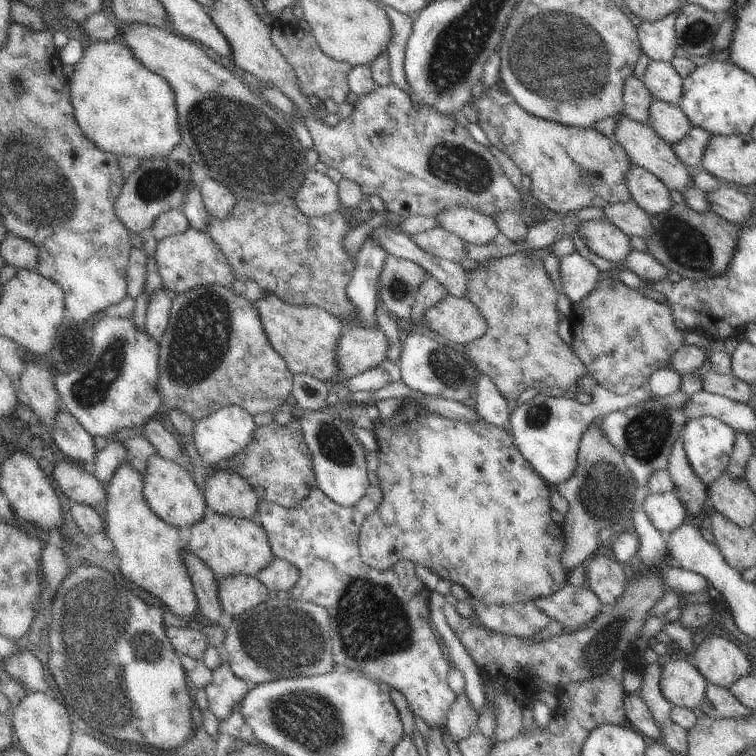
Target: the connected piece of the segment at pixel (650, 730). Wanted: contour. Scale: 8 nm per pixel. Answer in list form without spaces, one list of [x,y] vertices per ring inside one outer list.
[[[625,692],[624,708],[630,724],[639,732],[655,739],[661,739],[662,732],[650,712],[650,707],[642,700],[640,695]]]

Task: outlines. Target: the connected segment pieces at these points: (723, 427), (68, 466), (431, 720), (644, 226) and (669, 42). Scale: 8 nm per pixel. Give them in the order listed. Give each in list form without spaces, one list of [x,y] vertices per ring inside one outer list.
[[[710,415],[689,420],[686,424],[681,436],[686,456],[694,474],[706,486],[712,484],[712,480],[716,480],[722,472],[727,470],[735,445],[735,436],[738,433],[730,425],[724,424],[719,418]]]
[[[62,460],[58,466],[54,466],[52,475],[58,488],[72,503],[94,506],[106,498],[100,480],[91,473],[89,467]]]
[[[369,485],[359,504],[344,508],[316,487],[296,508],[283,507],[259,498],[258,518],[268,534],[275,558],[290,561],[298,569],[298,582],[288,590],[291,599],[313,601],[328,610],[334,662],[350,670],[360,670],[374,681],[400,690],[416,716],[420,716],[428,725],[445,728],[447,714],[456,695],[448,686],[448,672],[452,663],[430,618],[431,590],[416,574],[417,564],[414,562],[398,561],[382,571],[368,566],[359,553],[359,532],[363,522],[380,506],[382,500],[378,485]]]
[[[632,199],[624,202],[612,202],[602,208],[606,218],[629,237],[646,239],[652,234],[652,222],[647,212]]]
[[[685,1],[678,10],[658,22],[642,21],[637,27],[641,50],[651,60],[672,62],[674,50],[677,48],[676,18],[684,4]]]

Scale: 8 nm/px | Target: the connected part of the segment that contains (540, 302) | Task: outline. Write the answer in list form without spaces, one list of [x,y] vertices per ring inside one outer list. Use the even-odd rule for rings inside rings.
[[[520,250],[513,255],[502,258],[488,258],[478,262],[475,269],[466,271],[468,288],[464,298],[470,300],[480,314],[486,319],[486,332],[481,338],[462,347],[469,361],[481,374],[486,374],[494,381],[500,394],[508,400],[517,400],[521,392],[535,388],[543,393],[548,388],[567,390],[574,386],[583,375],[587,374],[586,366],[579,356],[570,350],[570,346],[560,338],[559,324],[561,312],[556,308],[560,291],[544,268],[542,258],[530,258],[526,251]]]

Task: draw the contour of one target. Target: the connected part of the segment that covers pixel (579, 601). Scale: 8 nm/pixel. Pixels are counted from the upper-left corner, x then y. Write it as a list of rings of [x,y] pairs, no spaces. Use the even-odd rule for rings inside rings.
[[[569,582],[549,598],[530,600],[548,618],[560,622],[572,630],[586,627],[605,609],[601,600],[592,589],[576,588]]]

